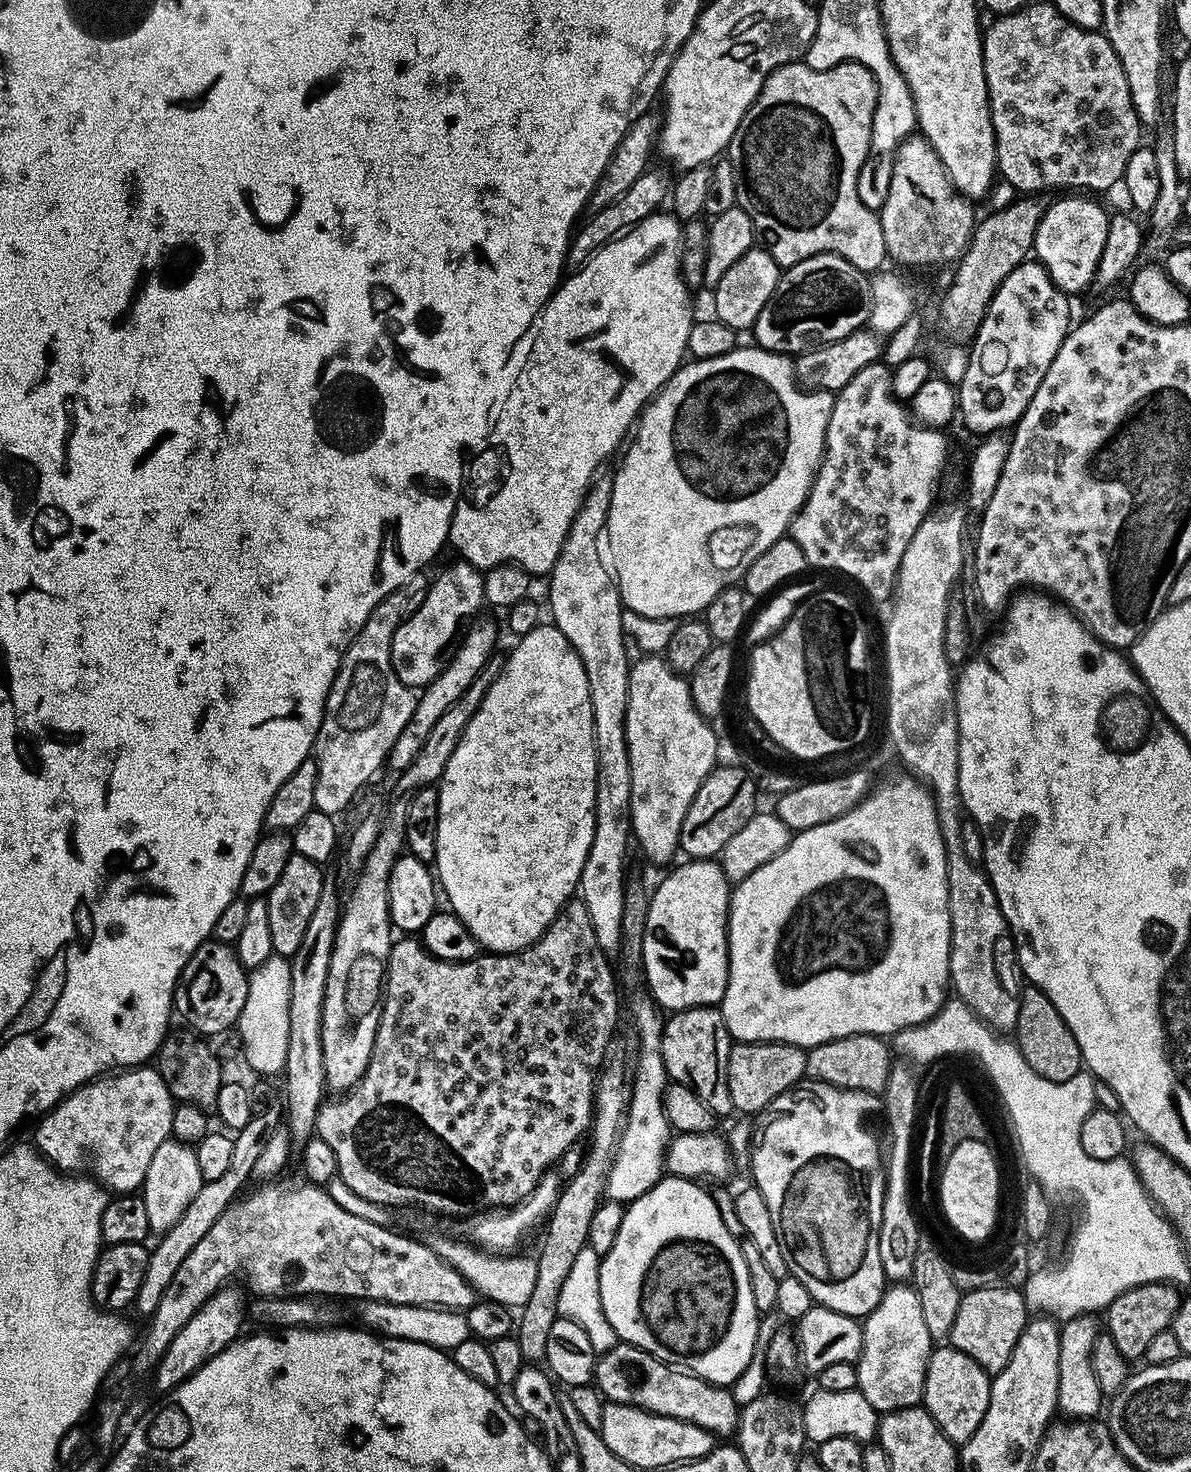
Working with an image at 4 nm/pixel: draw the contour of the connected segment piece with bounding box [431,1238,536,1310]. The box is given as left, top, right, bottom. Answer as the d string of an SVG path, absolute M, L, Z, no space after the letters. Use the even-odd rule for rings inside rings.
M440 1238L431 1241L432 1249L444 1259L450 1266L454 1266L454 1270L458 1270L458 1274L462 1274L465 1280L476 1289L481 1297L489 1300L495 1300L498 1304L505 1304L509 1310L520 1310L524 1304L530 1302L530 1294L534 1291L536 1260L532 1256L520 1256L521 1254L493 1254L485 1252L469 1243L458 1244L454 1240L446 1240Z

